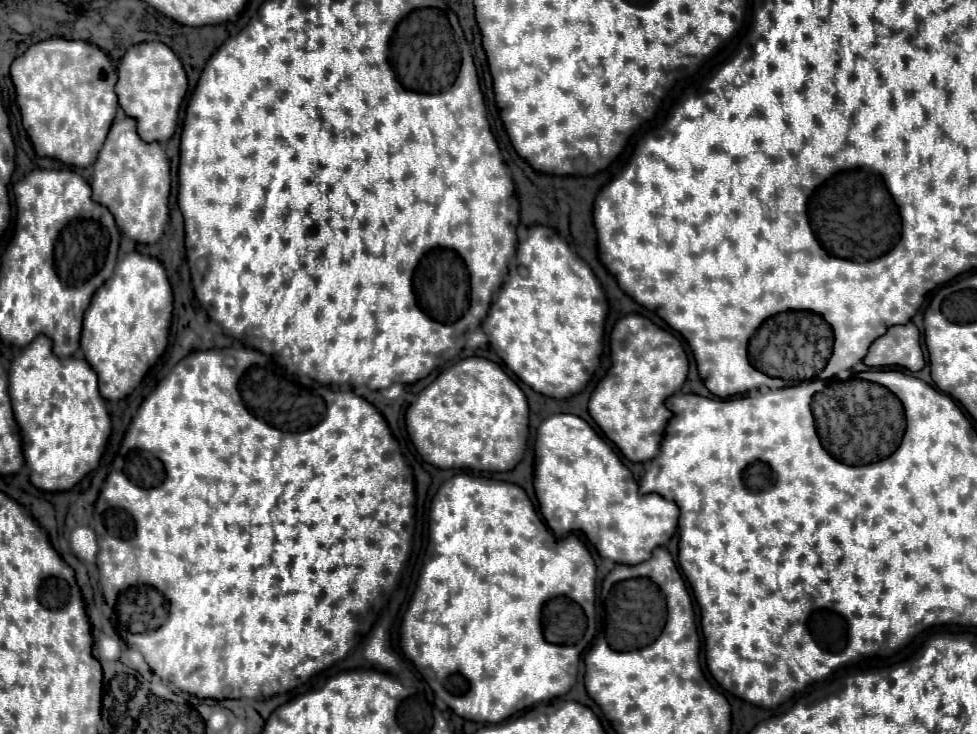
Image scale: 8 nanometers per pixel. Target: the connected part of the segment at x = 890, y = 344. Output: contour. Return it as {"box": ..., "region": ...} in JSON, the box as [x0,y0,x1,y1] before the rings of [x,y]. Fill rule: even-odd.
{"box":[863,322,925,372],"region":[[[913,322],[903,326],[893,326],[877,338],[863,362],[871,368],[885,368],[885,366],[899,366],[909,372],[919,372],[925,366],[923,350],[921,350],[921,336]]]}

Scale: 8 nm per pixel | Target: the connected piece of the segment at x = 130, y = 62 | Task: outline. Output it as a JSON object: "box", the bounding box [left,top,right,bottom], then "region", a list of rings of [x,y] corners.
{"box":[115,42,187,142],"region":[[[141,42],[131,46],[119,64],[115,92],[127,116],[135,118],[137,132],[145,142],[167,142],[179,122],[179,110],[187,94],[187,74],[177,54],[163,42]]]}

